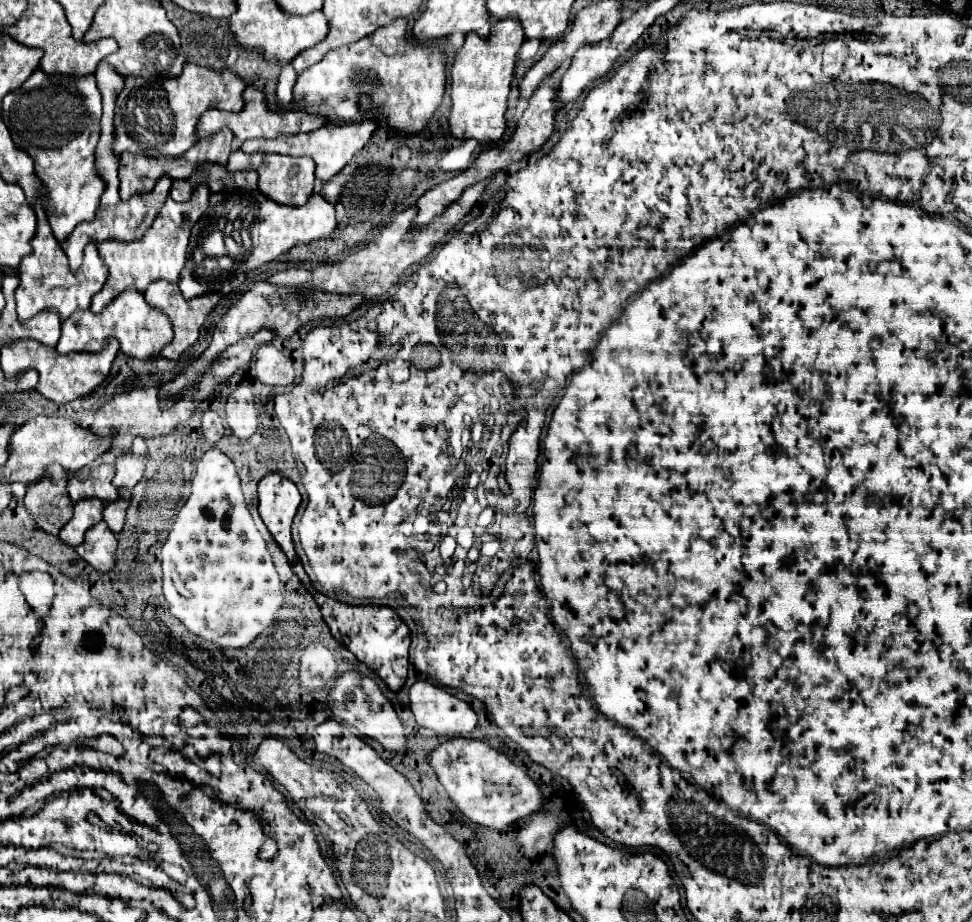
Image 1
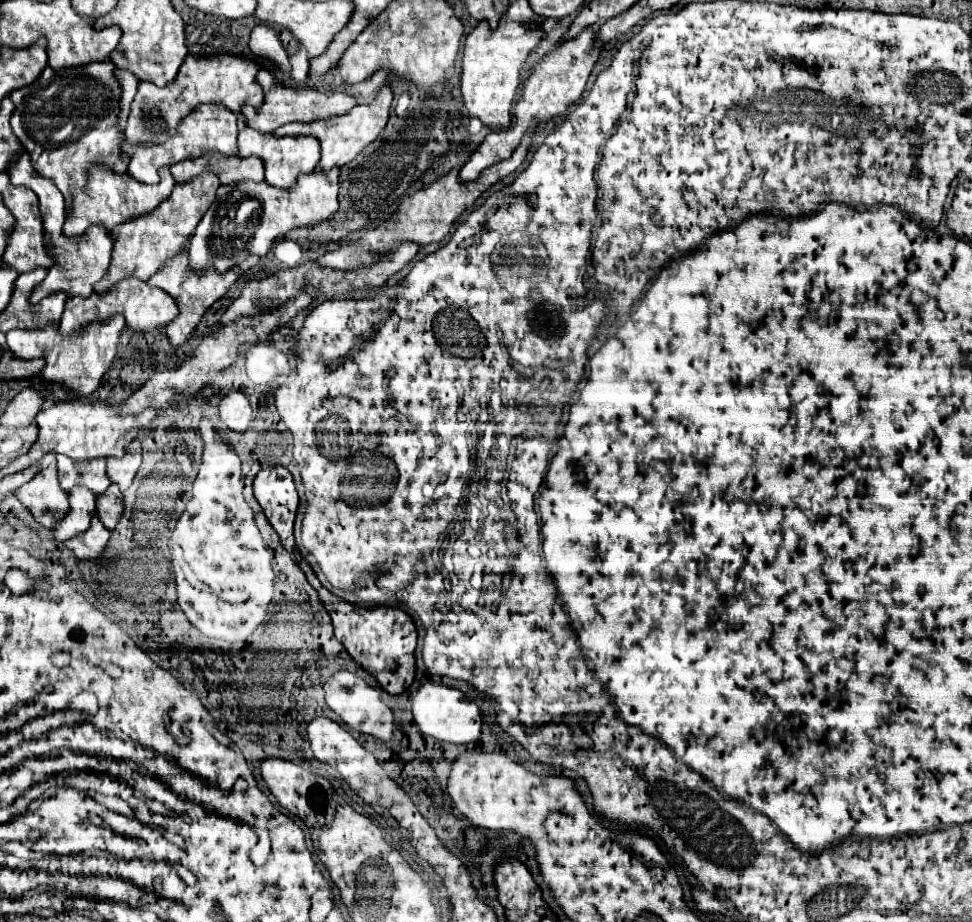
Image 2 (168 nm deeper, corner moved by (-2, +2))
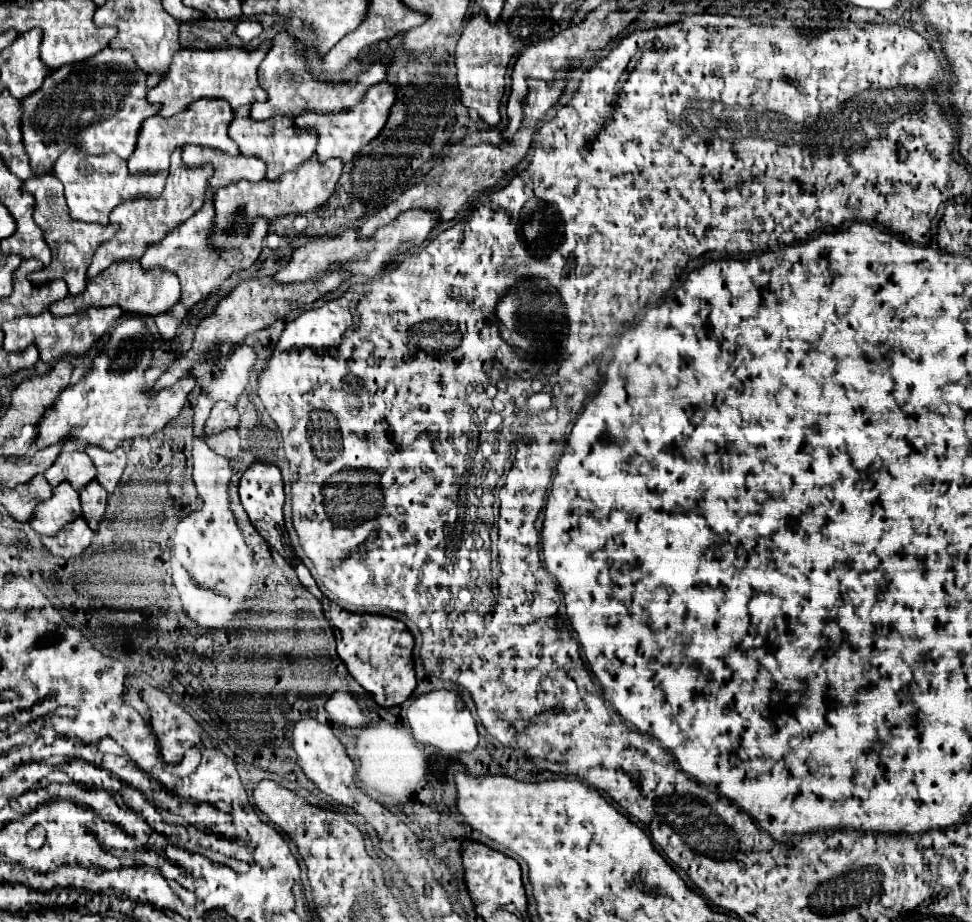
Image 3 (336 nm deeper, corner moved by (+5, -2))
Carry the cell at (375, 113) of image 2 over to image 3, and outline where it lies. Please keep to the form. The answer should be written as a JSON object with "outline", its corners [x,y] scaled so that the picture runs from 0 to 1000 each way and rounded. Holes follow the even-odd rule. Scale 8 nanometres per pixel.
{"outline":[[[391,89],[383,93],[374,106],[364,113],[358,119],[352,121],[342,121],[342,124],[325,124],[325,121],[313,121],[311,126],[306,126],[302,133],[308,139],[325,139],[329,145],[327,152],[327,176],[335,176],[340,171],[350,171],[352,176],[360,176],[370,161],[381,156],[391,141],[395,139],[401,117],[407,111],[407,93],[401,89]]]}

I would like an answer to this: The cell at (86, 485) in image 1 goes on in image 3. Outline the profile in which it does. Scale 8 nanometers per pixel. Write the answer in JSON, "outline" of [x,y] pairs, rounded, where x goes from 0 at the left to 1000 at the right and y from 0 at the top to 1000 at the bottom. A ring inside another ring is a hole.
{"outline":[[[64,490],[45,516],[51,527],[72,523],[76,531],[84,531],[91,523],[97,521],[97,503],[86,490]]]}

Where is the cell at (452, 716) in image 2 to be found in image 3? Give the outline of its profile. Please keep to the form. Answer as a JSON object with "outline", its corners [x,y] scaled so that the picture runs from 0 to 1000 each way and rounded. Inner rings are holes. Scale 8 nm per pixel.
{"outline":[[[449,748],[426,757],[420,768],[420,783],[424,790],[424,798],[434,805],[442,807],[451,813],[469,818],[469,816],[486,816],[492,807],[492,792],[484,770],[477,766],[475,757],[467,748]]]}

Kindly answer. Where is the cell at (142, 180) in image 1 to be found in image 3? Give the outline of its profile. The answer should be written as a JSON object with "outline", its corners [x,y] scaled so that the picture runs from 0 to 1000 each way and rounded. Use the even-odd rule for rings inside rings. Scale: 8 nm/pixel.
{"outline":[[[206,106],[204,111],[195,113],[189,121],[175,126],[175,128],[169,128],[169,126],[152,128],[144,141],[140,163],[132,171],[132,184],[136,189],[173,184],[173,169],[179,165],[179,161],[183,161],[187,156],[208,156],[208,158],[224,161],[228,165],[243,169],[245,156],[241,156],[241,152],[235,148],[235,137],[237,137],[239,128],[241,128],[239,117],[228,106]]]}

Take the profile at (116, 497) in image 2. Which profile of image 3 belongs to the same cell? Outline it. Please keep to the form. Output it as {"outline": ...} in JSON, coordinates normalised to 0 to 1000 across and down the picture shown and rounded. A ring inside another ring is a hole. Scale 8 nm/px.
{"outline":[[[95,521],[91,527],[86,527],[82,531],[82,547],[84,547],[84,562],[88,564],[88,568],[99,577],[101,568],[107,560],[109,553],[109,540],[111,534],[105,531],[105,527],[101,527],[99,521]]]}

